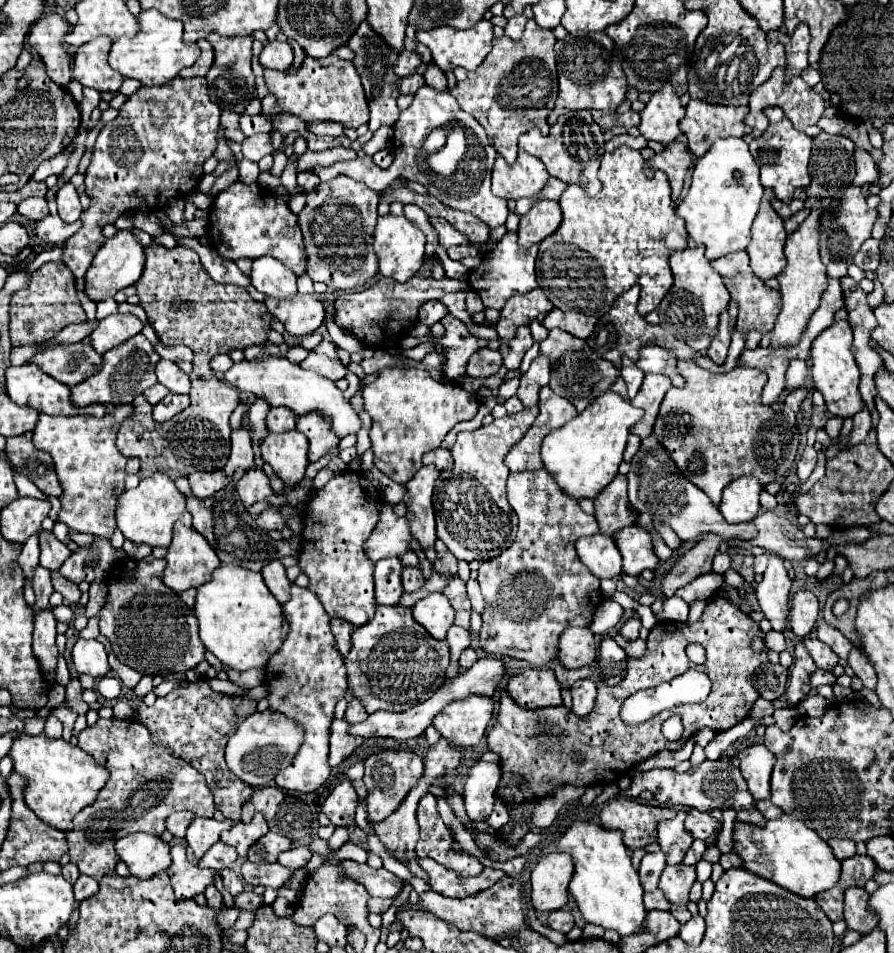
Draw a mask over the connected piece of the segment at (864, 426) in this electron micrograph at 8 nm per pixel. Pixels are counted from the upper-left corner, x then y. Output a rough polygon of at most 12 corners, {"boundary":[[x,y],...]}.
{"boundary":[[865,408],[853,416],[853,432],[845,448],[861,444],[871,430],[871,416]]}

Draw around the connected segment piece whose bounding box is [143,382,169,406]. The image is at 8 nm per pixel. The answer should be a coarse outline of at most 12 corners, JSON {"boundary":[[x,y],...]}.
{"boundary":[[153,384],[143,392],[149,404],[159,404],[167,394],[163,384]]}

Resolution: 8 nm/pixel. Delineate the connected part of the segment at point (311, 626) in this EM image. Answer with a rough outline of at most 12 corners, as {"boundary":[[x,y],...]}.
{"boundary":[[291,586],[289,634],[267,662],[271,710],[305,728],[281,790],[315,792],[347,692],[329,616]]}

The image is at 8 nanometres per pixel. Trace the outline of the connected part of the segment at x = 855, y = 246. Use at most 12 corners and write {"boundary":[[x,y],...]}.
{"boundary":[[859,186],[823,212],[821,260],[847,276],[877,210]]}

